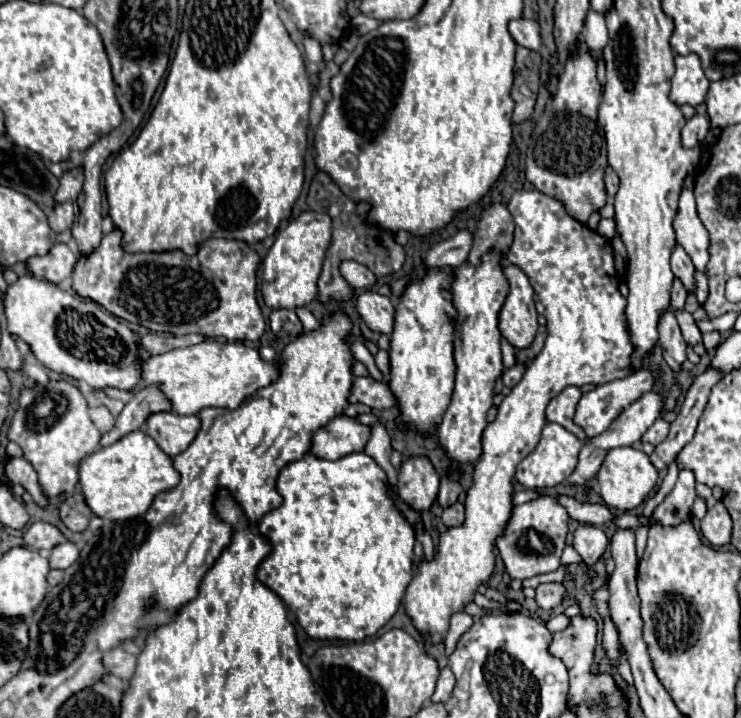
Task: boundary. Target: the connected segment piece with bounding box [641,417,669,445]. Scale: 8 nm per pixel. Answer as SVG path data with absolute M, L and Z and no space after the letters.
M659 417L659 419L645 431L645 435L641 437L641 441L647 441L647 443L651 443L651 445L659 445L659 443L667 437L667 431L669 431L669 423Z

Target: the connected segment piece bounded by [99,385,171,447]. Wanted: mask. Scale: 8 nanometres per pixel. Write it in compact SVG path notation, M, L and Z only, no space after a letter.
M151 385L143 387L123 407L123 411L119 413L119 417L115 419L113 429L109 433L103 433L99 445L107 447L107 445L119 441L121 437L125 437L131 431L143 429L143 423L145 423L147 415L157 413L157 411L167 411L167 409L171 409L171 403L169 403L169 399L157 387L151 387Z

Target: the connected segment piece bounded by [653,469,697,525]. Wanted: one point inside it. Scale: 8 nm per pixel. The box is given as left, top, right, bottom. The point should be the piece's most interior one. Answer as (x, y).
(677, 505)

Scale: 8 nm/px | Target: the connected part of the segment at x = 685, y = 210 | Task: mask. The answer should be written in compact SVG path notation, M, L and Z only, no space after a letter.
M689 187L681 189L677 213L673 217L673 229L677 243L691 255L691 261L697 271L705 273L707 267L707 229L703 227L697 209L695 197Z

